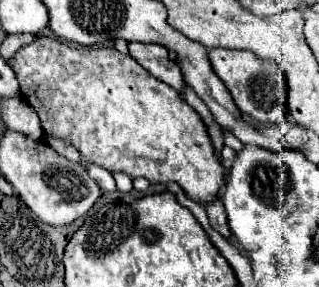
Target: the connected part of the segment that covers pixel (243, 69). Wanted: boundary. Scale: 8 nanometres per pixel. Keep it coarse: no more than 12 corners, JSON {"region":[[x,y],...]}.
{"region":[[210,49],[236,107],[280,121],[286,79],[250,51]]}

